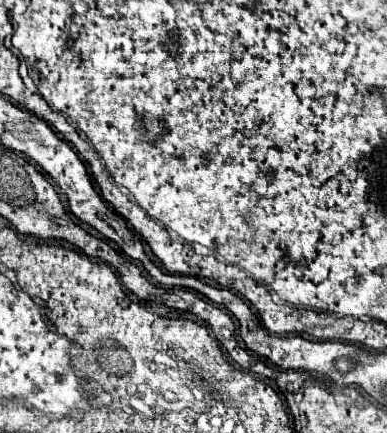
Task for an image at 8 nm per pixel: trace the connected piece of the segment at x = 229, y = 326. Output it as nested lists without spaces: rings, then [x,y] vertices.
[[[210,303],[210,311],[196,311],[192,313],[198,319],[202,319],[204,323],[208,323],[208,327],[212,329],[214,337],[224,345],[224,349],[230,353],[230,357],[240,363],[244,369],[248,369],[248,353],[238,345],[236,341],[236,327],[234,321],[230,319],[230,315],[218,307],[214,307]]]

